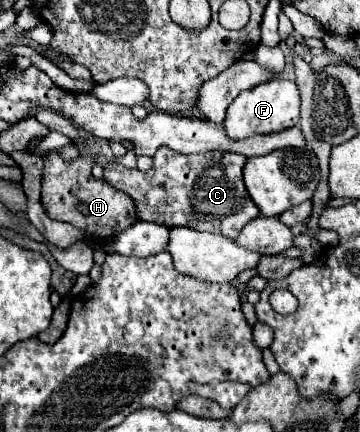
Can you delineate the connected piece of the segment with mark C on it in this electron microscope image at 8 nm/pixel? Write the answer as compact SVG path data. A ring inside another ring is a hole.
M160 147L154 155L154 167L150 171L144 173L138 169L128 169L120 163L108 163L104 167L104 179L134 199L140 221L154 221L166 227L182 225L236 239L242 227L260 215L242 183L244 163L246 157L236 153L208 151L198 155L182 155L168 147Z

